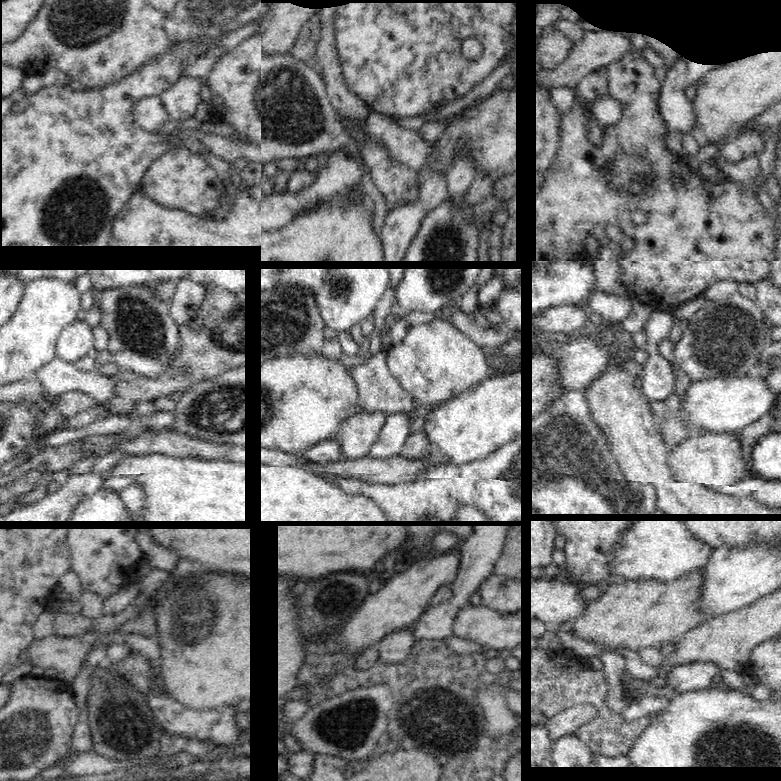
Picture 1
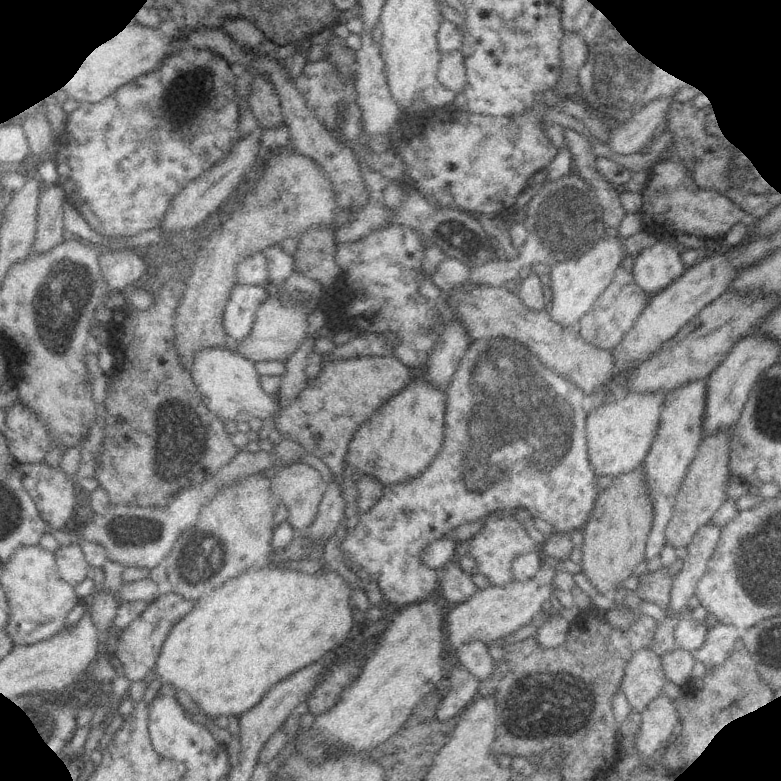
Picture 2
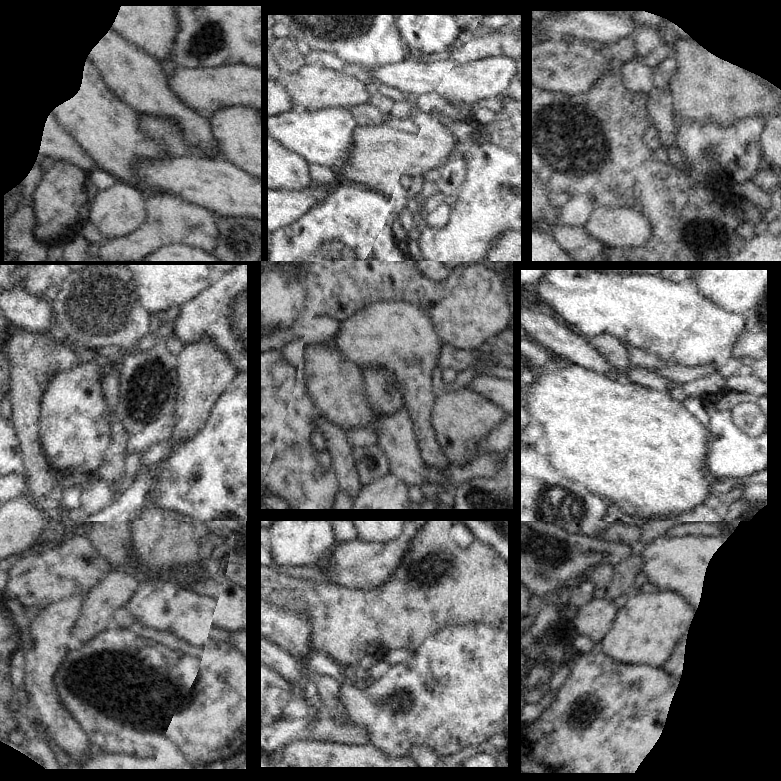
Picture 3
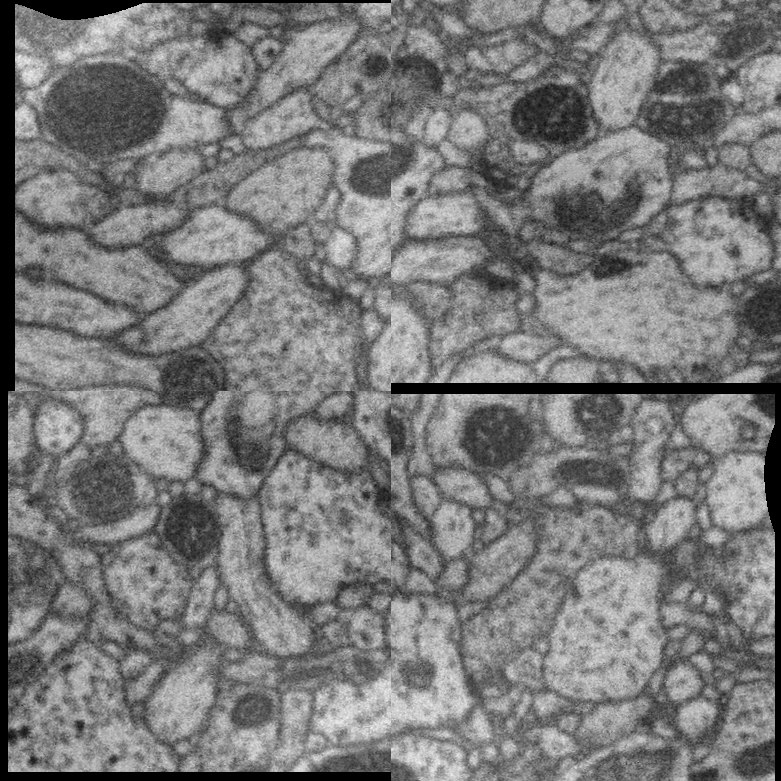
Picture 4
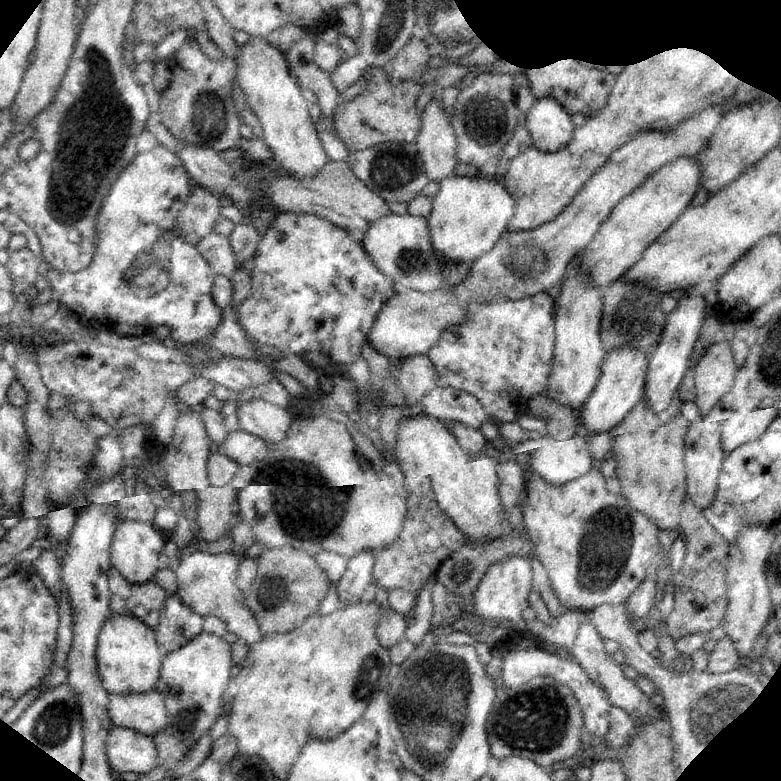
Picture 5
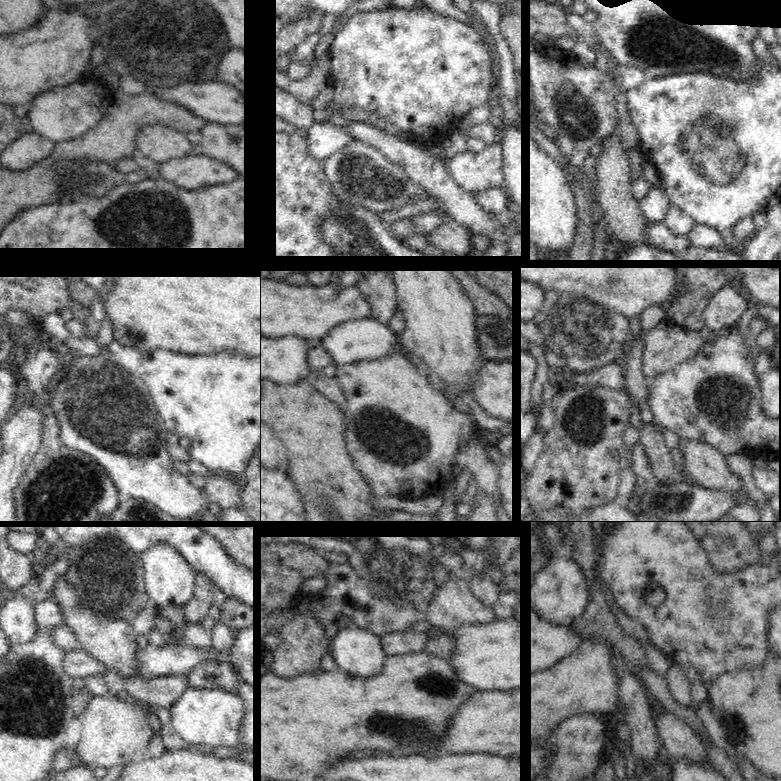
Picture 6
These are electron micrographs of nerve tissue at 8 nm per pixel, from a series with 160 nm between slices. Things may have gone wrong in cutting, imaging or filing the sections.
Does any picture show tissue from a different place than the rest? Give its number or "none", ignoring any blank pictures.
none

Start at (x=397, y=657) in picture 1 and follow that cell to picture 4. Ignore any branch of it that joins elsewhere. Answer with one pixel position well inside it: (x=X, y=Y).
(x=467, y=131)

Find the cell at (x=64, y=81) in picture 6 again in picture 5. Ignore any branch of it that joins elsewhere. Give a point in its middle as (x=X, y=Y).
(x=772, y=197)

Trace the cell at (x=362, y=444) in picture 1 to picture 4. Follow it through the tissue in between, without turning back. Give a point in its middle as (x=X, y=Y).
(x=482, y=424)

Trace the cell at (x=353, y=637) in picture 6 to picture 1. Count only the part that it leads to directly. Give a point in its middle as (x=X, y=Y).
(x=779, y=456)

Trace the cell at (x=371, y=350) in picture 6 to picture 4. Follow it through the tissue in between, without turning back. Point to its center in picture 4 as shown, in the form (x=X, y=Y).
(x=339, y=249)

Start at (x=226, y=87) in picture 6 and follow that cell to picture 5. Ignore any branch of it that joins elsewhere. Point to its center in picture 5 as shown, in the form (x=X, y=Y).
(x=668, y=365)

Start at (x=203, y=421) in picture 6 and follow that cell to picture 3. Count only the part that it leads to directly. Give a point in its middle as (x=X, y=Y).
(x=734, y=453)

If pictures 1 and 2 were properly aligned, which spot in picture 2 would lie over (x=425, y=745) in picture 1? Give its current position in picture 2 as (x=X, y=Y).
(x=553, y=730)

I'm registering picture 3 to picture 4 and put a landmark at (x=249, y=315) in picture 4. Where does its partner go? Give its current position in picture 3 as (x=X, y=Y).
(x=336, y=238)

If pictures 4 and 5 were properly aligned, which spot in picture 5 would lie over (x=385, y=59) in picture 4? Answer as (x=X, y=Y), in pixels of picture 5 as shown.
(x=700, y=598)

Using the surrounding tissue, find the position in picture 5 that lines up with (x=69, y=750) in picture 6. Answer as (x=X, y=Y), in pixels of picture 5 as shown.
(x=322, y=581)

